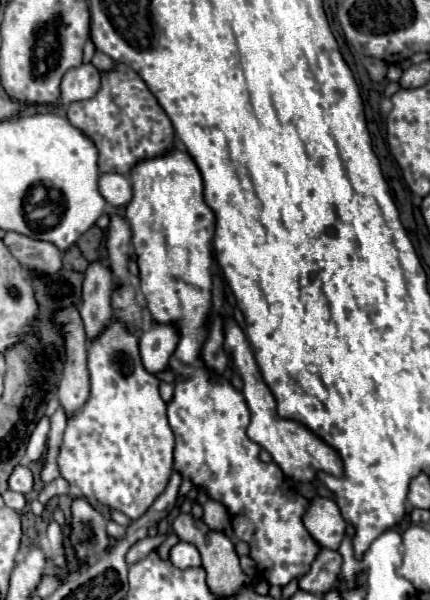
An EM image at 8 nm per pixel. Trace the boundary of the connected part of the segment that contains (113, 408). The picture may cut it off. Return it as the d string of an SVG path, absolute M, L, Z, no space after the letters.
M112 316L112 320L106 324L106 328L92 340L88 340L88 370L90 370L90 398L88 402L76 410L70 420L68 420L68 426L66 426L66 432L64 432L64 442L60 446L60 452L58 452L58 468L60 468L60 476L68 480L70 486L78 488L86 498L96 498L100 504L106 504L108 508L114 508L114 510L120 510L122 514L126 514L130 520L138 520L140 516L144 516L144 512L154 504L154 500L164 492L168 480L170 480L170 474L172 474L172 468L174 468L174 432L168 424L168 416L166 416L166 402L160 398L160 392L158 392L158 386L160 386L160 378L146 372L146 368L142 366L142 360L140 360L140 346L138 346L138 334L128 330L128 326L118 320L116 316Z

